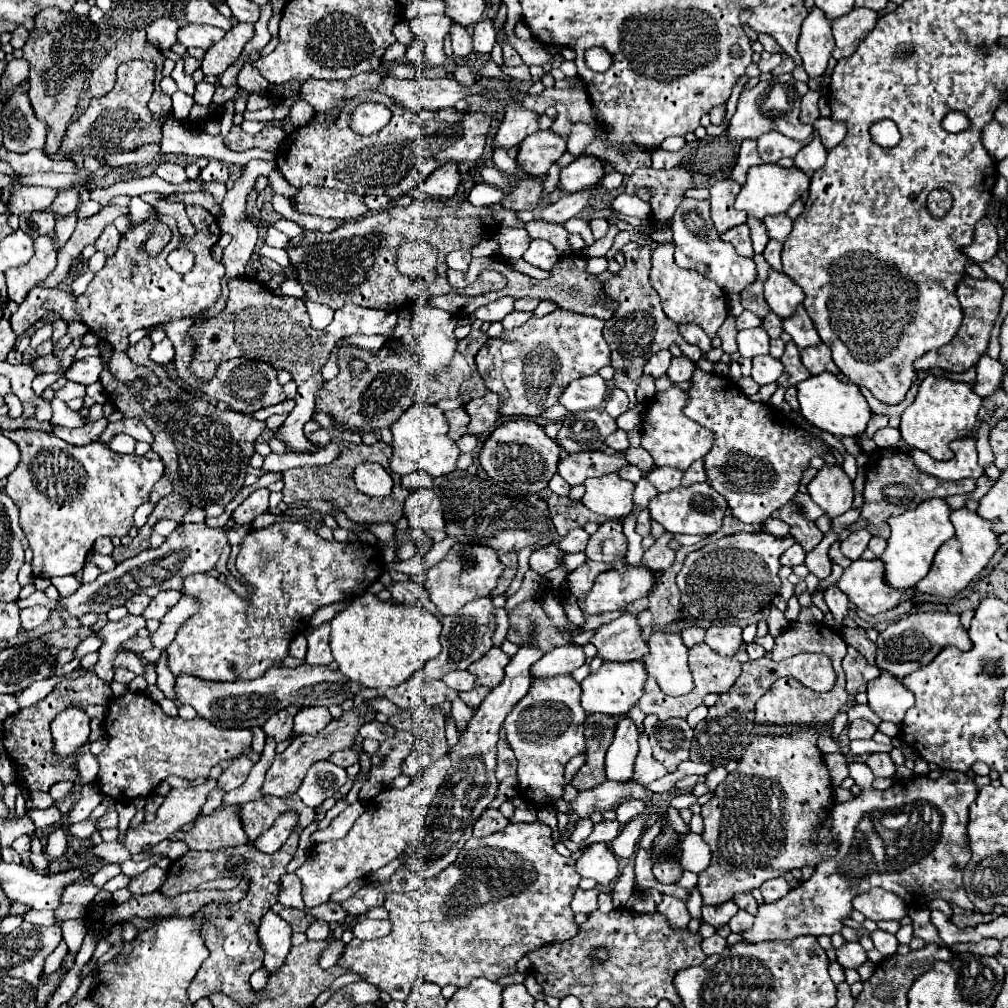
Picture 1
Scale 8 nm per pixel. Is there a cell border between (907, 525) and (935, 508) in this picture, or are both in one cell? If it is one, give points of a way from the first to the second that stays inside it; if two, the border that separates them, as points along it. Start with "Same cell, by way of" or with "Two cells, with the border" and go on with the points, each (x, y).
Same cell, by way of (921, 519)

